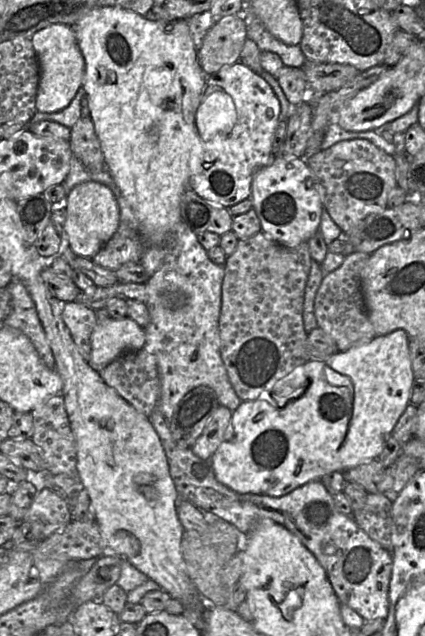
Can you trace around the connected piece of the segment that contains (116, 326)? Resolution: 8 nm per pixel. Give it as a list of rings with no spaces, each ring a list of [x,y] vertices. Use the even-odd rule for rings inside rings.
[[[130,317],[97,321],[91,337],[89,364],[100,372],[122,354],[142,349],[145,341],[143,328]]]

